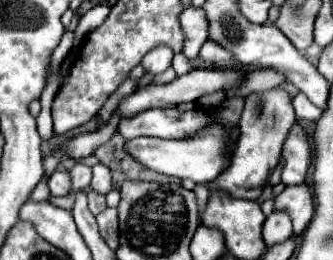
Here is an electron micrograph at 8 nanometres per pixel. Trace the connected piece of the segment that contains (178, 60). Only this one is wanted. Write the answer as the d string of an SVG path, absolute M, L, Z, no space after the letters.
M177 53L177 55L173 55L171 67L175 69L175 73L177 73L177 75L185 75L187 71L191 71L191 69L193 69L191 61L187 61L187 59L183 57L183 53Z

